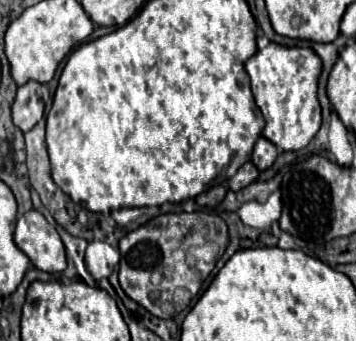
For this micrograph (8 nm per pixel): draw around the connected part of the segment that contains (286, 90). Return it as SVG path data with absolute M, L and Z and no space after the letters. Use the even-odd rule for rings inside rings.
M269 43L259 49L245 69L251 77L251 89L257 107L265 117L263 137L281 151L299 151L309 145L321 127L321 105L317 99L321 59L307 47L281 47Z

